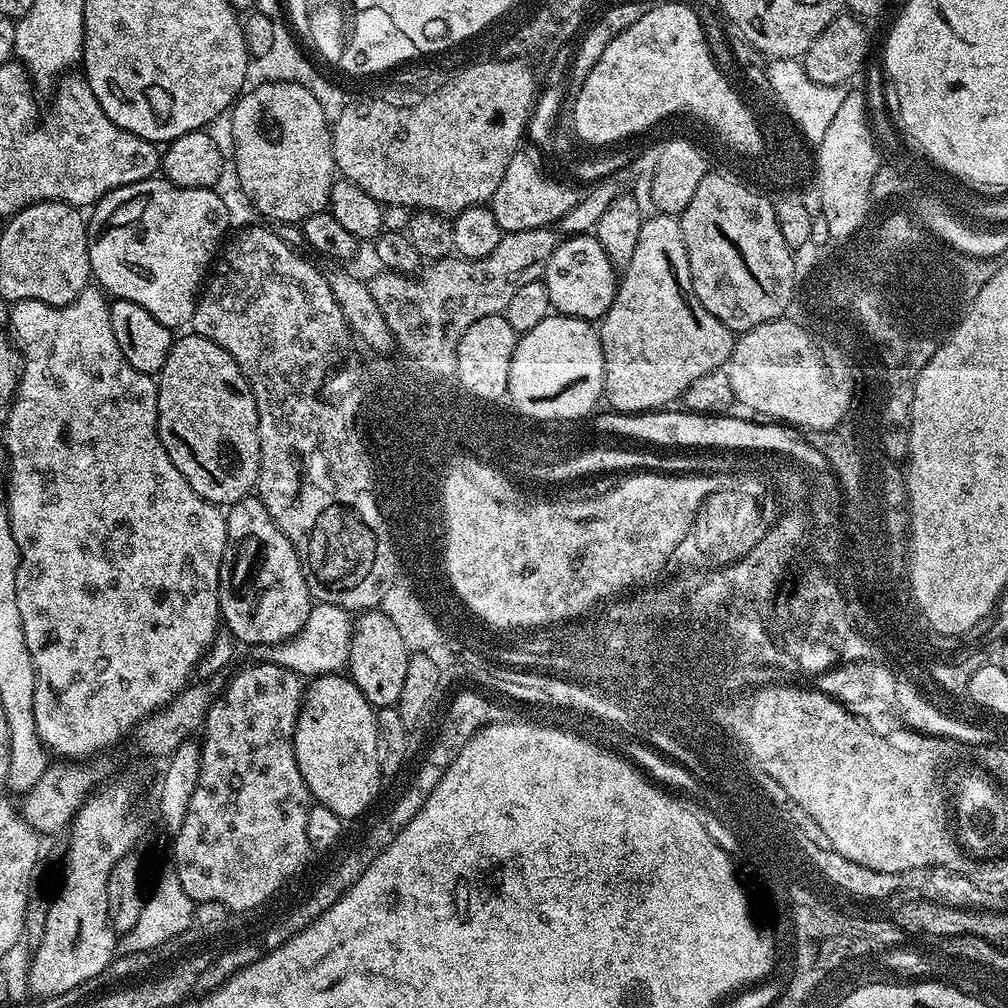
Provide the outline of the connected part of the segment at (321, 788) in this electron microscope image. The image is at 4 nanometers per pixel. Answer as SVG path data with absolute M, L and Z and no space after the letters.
M347 675L318 676L307 685L292 741L294 754L298 758L298 770L302 770L302 778L315 803L326 806L326 810L334 810L341 820L351 822L375 802L382 783L378 766L376 712L362 690L358 690L356 683Z

